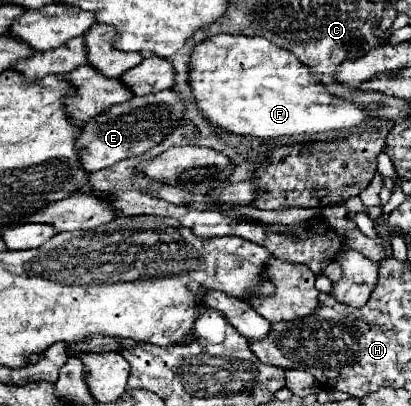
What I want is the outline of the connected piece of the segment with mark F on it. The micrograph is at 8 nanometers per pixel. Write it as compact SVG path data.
M214 35L214 37L208 37L204 39L202 43L198 43L192 53L190 53L190 63L188 63L188 83L192 87L192 95L194 95L194 101L196 101L196 107L198 111L202 113L202 117L218 127L218 129L224 129L232 135L254 135L254 137L262 137L262 139L272 139L272 137L282 137L282 135L300 135L300 133L320 133L320 131L338 131L338 129L350 129L362 121L366 121L370 115L370 111L374 107L360 107L360 105L354 105L354 103L348 103L348 101L342 101L334 95L330 95L322 85L316 83L316 77L310 73L310 69L306 65L300 65L300 61L286 49L280 49L276 45L272 45L270 41L266 41L264 37L246 37L246 35Z

